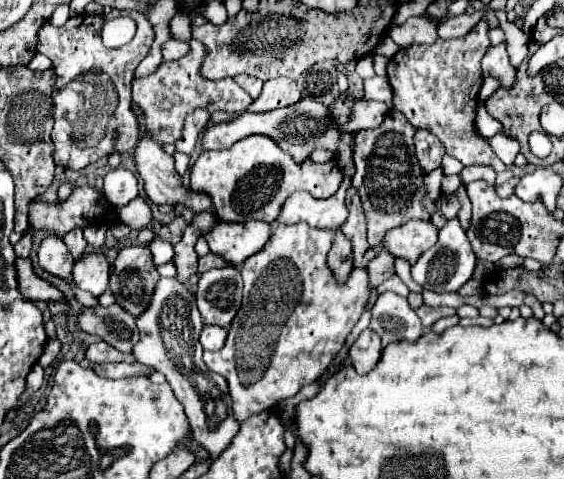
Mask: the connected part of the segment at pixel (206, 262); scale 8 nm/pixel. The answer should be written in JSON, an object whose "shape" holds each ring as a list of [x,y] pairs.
{"shape":[[[209,253],[205,257],[199,257],[199,273],[205,273],[205,271],[209,271],[213,267],[227,267],[227,265],[229,263],[225,263],[221,257],[217,257],[213,253]]]}

